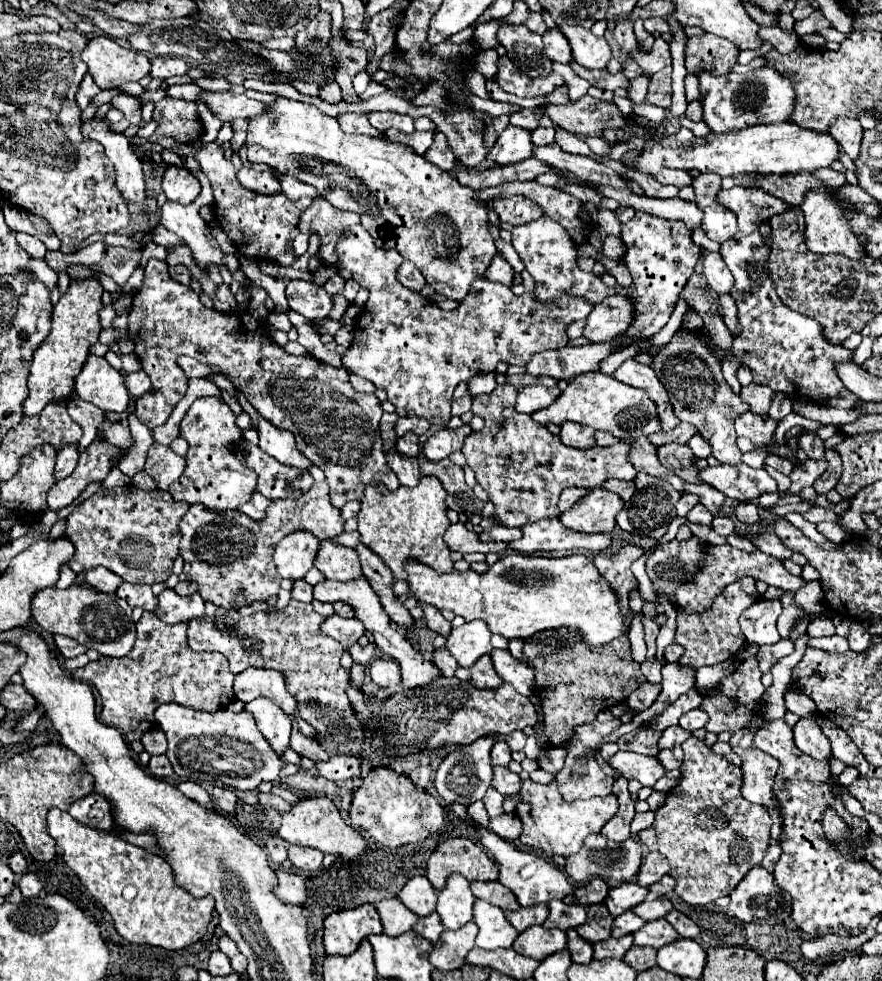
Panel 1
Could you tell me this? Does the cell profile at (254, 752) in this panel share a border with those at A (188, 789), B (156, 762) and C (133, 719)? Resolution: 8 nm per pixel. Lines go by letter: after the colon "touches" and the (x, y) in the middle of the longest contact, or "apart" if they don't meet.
A: touches (185, 779)
B: touches (170, 764)
C: touches (183, 705)

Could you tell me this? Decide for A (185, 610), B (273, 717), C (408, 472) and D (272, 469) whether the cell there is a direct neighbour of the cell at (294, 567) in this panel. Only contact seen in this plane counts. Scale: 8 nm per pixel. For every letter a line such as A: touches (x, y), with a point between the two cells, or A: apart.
A: apart
B: apart
C: apart
D: apart

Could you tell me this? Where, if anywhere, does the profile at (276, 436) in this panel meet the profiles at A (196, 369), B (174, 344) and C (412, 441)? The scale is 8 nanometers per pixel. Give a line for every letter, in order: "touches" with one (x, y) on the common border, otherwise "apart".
A: apart
B: touches (291, 433)
C: apart

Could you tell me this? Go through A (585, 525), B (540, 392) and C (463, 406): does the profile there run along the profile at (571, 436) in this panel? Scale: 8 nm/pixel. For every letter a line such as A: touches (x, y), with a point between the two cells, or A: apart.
A: apart
B: apart
C: apart

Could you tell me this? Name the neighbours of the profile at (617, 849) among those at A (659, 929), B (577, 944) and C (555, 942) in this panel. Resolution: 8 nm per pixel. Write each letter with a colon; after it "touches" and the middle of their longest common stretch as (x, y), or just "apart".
A: apart
B: apart
C: apart

